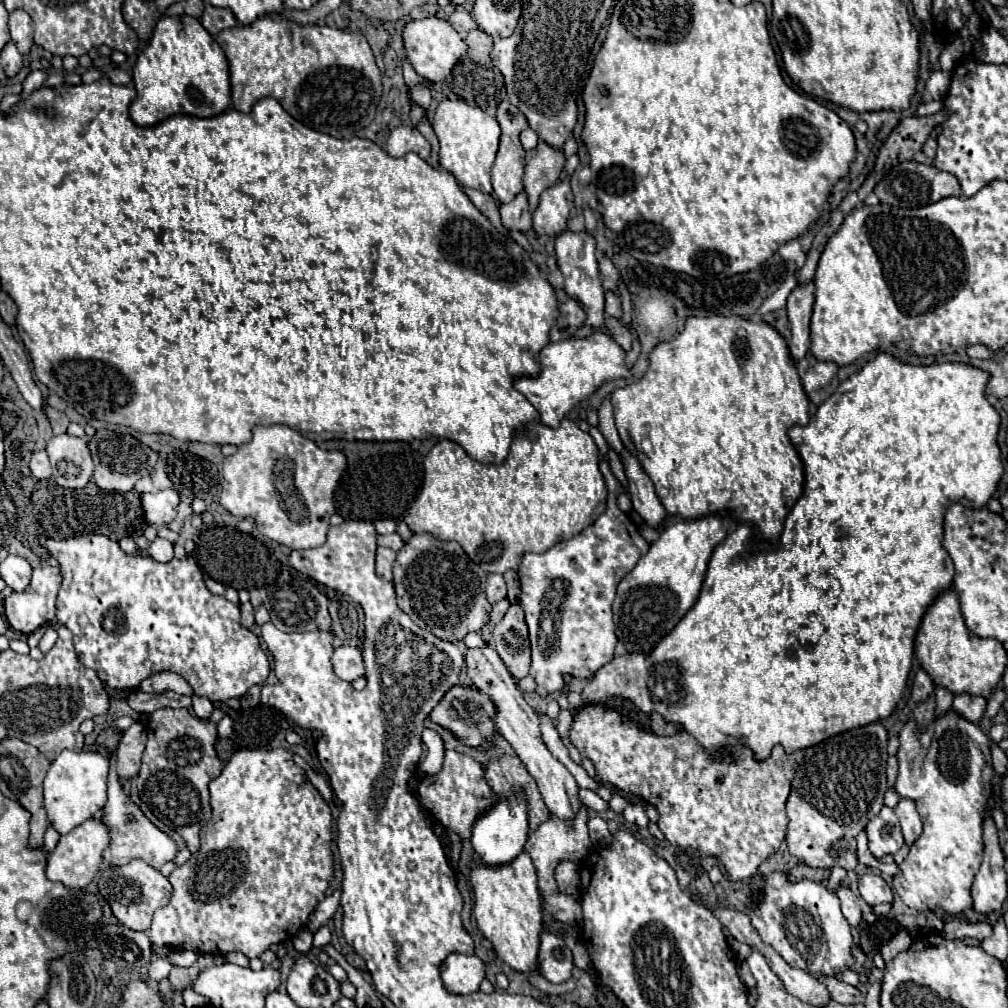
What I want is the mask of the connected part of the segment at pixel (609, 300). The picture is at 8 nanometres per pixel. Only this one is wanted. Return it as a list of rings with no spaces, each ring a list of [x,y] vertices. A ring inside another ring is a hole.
[[[613,292],[605,294],[605,314],[613,318],[621,318],[621,300]]]

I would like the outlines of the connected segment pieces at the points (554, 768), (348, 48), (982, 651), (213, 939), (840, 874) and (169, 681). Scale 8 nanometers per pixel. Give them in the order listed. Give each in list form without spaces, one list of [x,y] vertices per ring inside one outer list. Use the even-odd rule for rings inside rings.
[[[483,646],[483,648],[469,648],[465,654],[465,662],[467,662],[467,674],[471,678],[471,682],[485,694],[489,696],[489,700],[495,706],[495,714],[493,714],[493,722],[497,726],[497,732],[511,744],[511,748],[515,750],[515,754],[523,760],[523,764],[527,766],[529,774],[535,778],[539,792],[547,804],[547,808],[559,816],[559,818],[573,818],[579,810],[579,788],[575,778],[571,776],[571,772],[549,752],[549,748],[543,742],[541,736],[541,728],[539,728],[539,718],[533,712],[533,708],[523,700],[523,694],[517,690],[517,684],[511,676],[511,672],[505,668],[505,664],[501,662],[499,654],[491,648],[491,646]]]
[[[263,16],[249,26],[235,26],[235,28],[223,30],[217,36],[217,42],[229,60],[231,102],[235,110],[249,112],[259,98],[273,96],[295,120],[303,122],[305,126],[317,132],[323,132],[335,138],[353,138],[361,128],[371,124],[375,116],[375,108],[381,98],[383,80],[375,64],[373,52],[361,34],[343,32],[339,28],[317,26],[317,24],[301,26],[301,24],[289,22],[287,18]],[[297,72],[299,72],[299,110],[297,110]]]
[[[953,588],[943,590],[927,608],[919,632],[915,636],[915,654],[931,680],[945,686],[953,694],[969,692],[975,696],[987,696],[1001,680],[1007,666],[1007,652],[995,638],[979,638],[965,626],[957,592]]]
[[[283,748],[235,752],[223,772],[209,784],[209,790],[213,816],[199,832],[201,848],[171,872],[171,900],[155,912],[147,936],[159,948],[173,946],[197,954],[241,952],[255,958],[271,944],[279,944],[305,928],[309,914],[325,898],[325,890],[333,880],[331,810],[307,780],[305,770],[293,762],[293,754]]]
[[[835,866],[835,868],[831,870],[831,876],[829,876],[829,884],[827,884],[827,888],[835,892],[835,888],[843,882],[843,878],[845,878],[845,876],[847,876],[847,870],[845,870],[845,868],[841,868],[841,866]]]
[[[159,672],[147,680],[143,680],[143,684],[139,686],[143,688],[143,692],[177,692],[177,694],[183,694],[183,696],[193,696],[193,690],[191,686],[187,684],[187,680],[183,680],[179,674],[173,674],[173,672]]]

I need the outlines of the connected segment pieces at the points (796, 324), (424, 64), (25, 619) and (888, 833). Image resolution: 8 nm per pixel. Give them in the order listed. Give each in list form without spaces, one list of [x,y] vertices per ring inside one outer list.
[[[805,282],[793,288],[793,292],[787,298],[787,314],[789,314],[789,326],[791,326],[791,356],[793,360],[799,360],[809,350],[809,324],[811,324],[811,312],[815,304],[815,284]]]
[[[427,16],[423,20],[409,20],[403,28],[403,42],[407,48],[407,60],[411,62],[415,72],[429,82],[445,80],[455,62],[467,52],[467,46],[455,32],[455,28],[447,20],[439,20],[435,16]]]
[[[41,564],[33,568],[31,582],[21,592],[11,592],[5,598],[5,616],[13,630],[31,634],[47,622],[57,620],[57,590],[61,572],[55,566]]]
[[[883,806],[881,812],[869,820],[865,832],[869,838],[869,850],[877,860],[887,854],[895,854],[905,842],[901,826],[897,822],[897,814],[889,806]]]

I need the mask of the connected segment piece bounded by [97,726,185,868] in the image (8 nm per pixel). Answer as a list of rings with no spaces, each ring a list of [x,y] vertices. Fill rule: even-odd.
[[[109,726],[109,728],[105,728],[103,732],[97,734],[97,744],[103,746],[103,748],[107,748],[109,754],[111,754],[109,756],[109,764],[111,764],[109,766],[109,800],[103,806],[103,816],[101,816],[101,822],[105,822],[105,826],[109,828],[111,842],[105,848],[103,858],[107,862],[111,862],[111,864],[127,864],[133,858],[143,858],[153,868],[161,868],[165,862],[171,862],[173,860],[173,856],[177,852],[177,846],[179,849],[185,847],[185,842],[179,834],[171,830],[168,826],[165,826],[141,800],[137,788],[137,777],[127,780],[125,790],[123,790],[123,784],[117,778],[117,764],[115,764],[117,762],[117,756],[115,754],[117,754],[119,740],[121,740],[121,732],[117,728],[113,728],[113,726]]]

